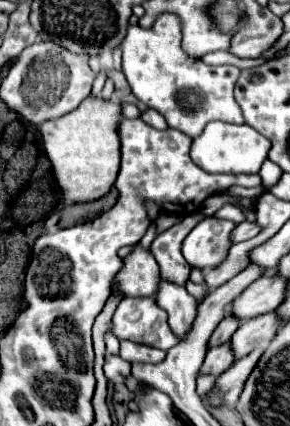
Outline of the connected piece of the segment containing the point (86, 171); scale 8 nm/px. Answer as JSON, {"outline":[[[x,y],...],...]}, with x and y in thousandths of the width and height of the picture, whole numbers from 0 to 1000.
{"outline":[[[300,228],[279,246],[183,284],[134,298],[148,354],[176,383],[176,406],[197,444],[210,444],[217,477],[307,477],[369,458],[410,406],[410,336],[403,284],[417,256],[403,242],[341,228]]]}

